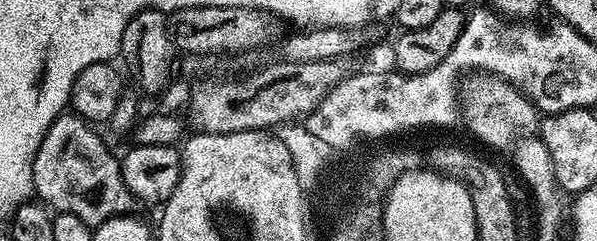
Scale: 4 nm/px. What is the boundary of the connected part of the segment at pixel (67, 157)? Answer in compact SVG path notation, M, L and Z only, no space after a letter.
M64 113L53 121L51 128L45 133L41 145L35 154L33 161L33 181L35 182L34 194L48 208L56 212L64 211L73 213L73 217L81 217L81 221L98 225L111 218L126 212L130 203L133 203L133 196L127 190L123 180L123 169L120 160L115 159L113 152L107 148L107 143L98 135L96 128L88 123L86 119L74 113Z

